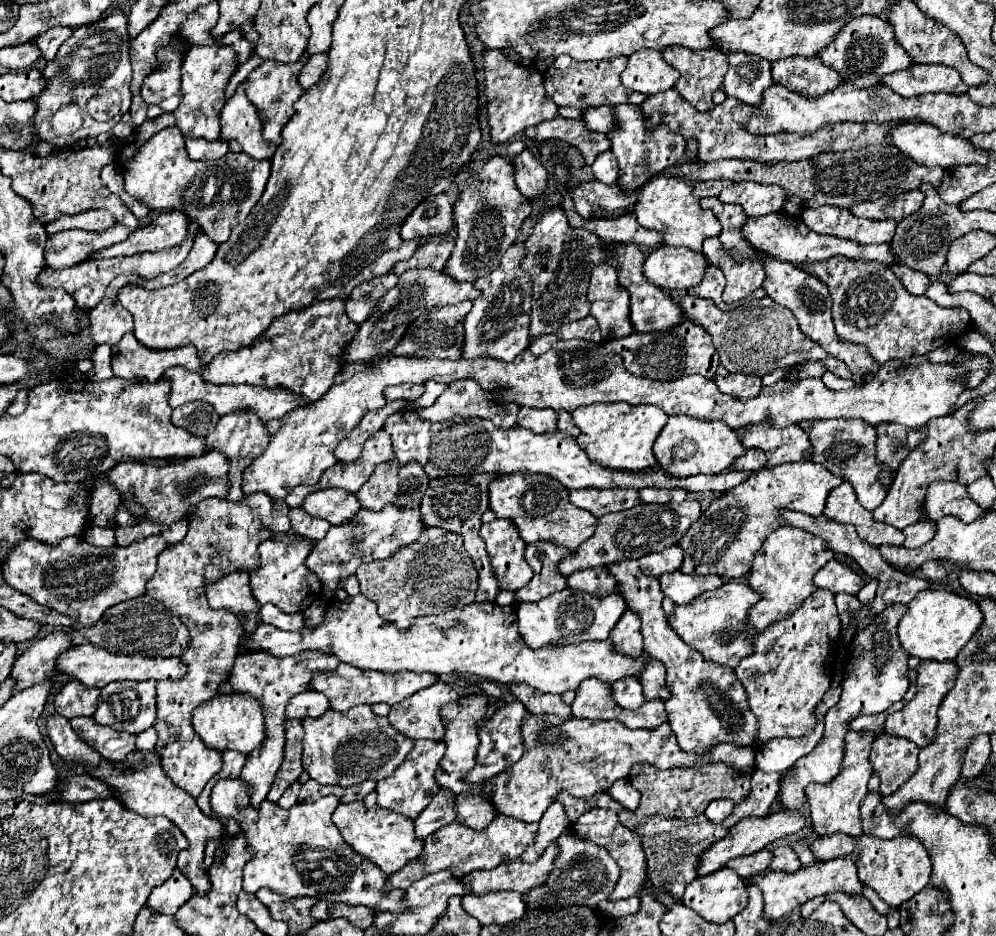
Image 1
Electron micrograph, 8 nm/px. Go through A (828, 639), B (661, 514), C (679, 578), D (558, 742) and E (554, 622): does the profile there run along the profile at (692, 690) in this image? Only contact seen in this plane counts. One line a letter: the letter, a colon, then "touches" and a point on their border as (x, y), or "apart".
A: touches (748, 705)
B: touches (622, 560)
C: touches (660, 588)
D: touches (710, 748)
E: touches (623, 598)

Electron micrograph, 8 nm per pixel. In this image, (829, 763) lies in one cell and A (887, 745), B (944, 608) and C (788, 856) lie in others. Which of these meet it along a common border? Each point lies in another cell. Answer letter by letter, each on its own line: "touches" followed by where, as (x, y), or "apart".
A: apart
B: touches (897, 633)
C: apart

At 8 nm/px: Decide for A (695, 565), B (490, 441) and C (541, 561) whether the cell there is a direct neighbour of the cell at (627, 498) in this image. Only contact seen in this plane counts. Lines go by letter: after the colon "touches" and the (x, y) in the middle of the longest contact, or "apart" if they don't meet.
A: apart
B: touches (605, 489)
C: apart

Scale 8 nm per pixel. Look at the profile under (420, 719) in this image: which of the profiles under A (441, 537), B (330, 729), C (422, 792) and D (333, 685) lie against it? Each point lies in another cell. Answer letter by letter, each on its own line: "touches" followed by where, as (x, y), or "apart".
A: apart
B: touches (398, 730)
C: touches (428, 739)
D: touches (416, 691)

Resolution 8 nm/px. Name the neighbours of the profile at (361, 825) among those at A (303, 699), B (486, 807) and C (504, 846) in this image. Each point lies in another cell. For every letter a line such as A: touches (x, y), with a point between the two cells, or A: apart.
A: apart
B: apart
C: touches (410, 860)

